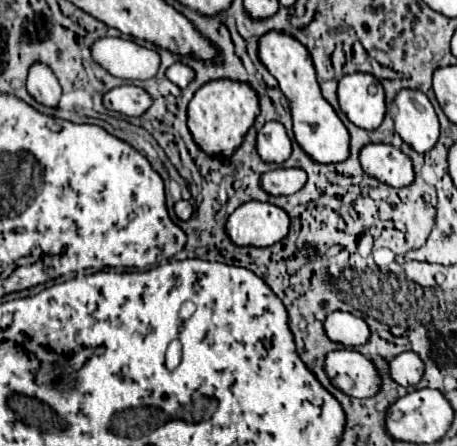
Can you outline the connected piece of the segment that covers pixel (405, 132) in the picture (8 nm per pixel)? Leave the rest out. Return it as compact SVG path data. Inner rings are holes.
M401 90L395 96L395 130L415 152L429 152L439 140L439 120L429 98L419 90Z

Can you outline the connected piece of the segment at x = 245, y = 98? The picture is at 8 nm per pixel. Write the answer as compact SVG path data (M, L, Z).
M211 80L203 84L191 98L187 106L187 126L193 142L201 152L217 158L221 164L229 164L233 152L241 146L247 130L253 126L259 112L257 92L247 82L237 80Z

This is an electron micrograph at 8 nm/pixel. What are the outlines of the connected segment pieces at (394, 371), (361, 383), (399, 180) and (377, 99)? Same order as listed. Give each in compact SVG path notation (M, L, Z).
M403 352L389 362L389 370L397 384L415 386L425 372L425 364L415 352Z
M335 350L327 354L325 372L331 382L355 398L375 396L381 388L381 378L377 376L377 368L369 358L359 354L357 350Z
M365 144L359 152L359 164L367 176L393 188L409 186L415 176L411 160L389 144Z
M355 72L339 80L339 108L359 128L375 130L385 116L385 92L373 74Z

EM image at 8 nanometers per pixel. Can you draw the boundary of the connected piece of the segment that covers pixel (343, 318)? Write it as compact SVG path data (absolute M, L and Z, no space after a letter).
M333 312L325 320L325 332L329 340L339 342L343 346L361 346L369 342L371 330L365 320L349 314L349 312Z

